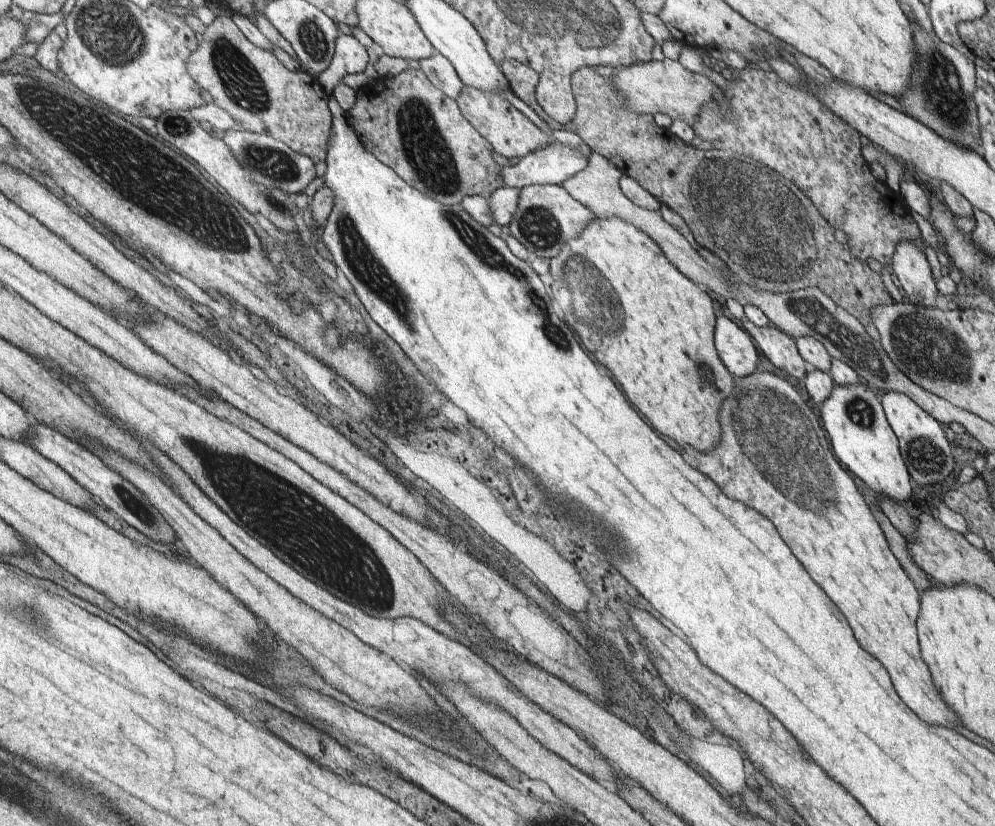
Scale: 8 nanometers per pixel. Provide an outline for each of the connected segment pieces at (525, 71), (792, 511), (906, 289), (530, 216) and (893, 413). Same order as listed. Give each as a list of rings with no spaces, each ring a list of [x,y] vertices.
[[[504,59],[500,62],[500,67],[509,80],[509,85],[515,96],[528,104],[534,112],[540,112],[543,115],[537,101],[538,98],[535,96],[536,87],[541,81],[539,74],[516,59]]]
[[[756,371],[741,380],[737,395],[727,405],[723,404],[720,422],[723,434],[719,446],[708,453],[696,454],[700,472],[711,477],[728,496],[732,496],[732,500],[740,500],[768,516],[779,535],[788,540],[792,554],[848,618],[860,646],[890,672],[892,684],[902,702],[918,714],[920,720],[955,730],[962,720],[944,702],[921,655],[916,624],[920,593],[891,551],[884,531],[848,475],[848,468],[840,466],[840,460],[833,453],[832,444],[825,439],[826,434],[810,403],[806,406],[796,389],[774,373]]]
[[[909,240],[898,241],[890,268],[900,281],[907,302],[936,307],[939,290],[923,250]]]
[[[530,185],[521,188],[517,209],[504,230],[524,244],[532,257],[551,259],[558,256],[569,241],[578,239],[596,218],[587,206],[572,198],[562,185]]]
[[[888,391],[880,399],[886,418],[898,437],[899,449],[910,476],[921,485],[944,480],[953,470],[954,452],[950,450],[950,442],[940,423],[903,392]]]

